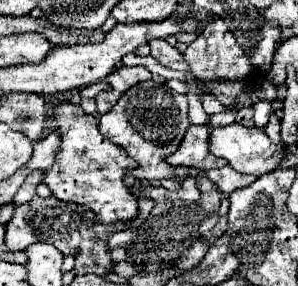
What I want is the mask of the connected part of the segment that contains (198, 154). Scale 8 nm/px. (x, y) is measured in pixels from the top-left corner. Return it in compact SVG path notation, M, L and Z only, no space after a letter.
M190 126L174 154L166 158L170 166L194 166L202 170L226 166L224 158L216 158L208 152L208 126Z

